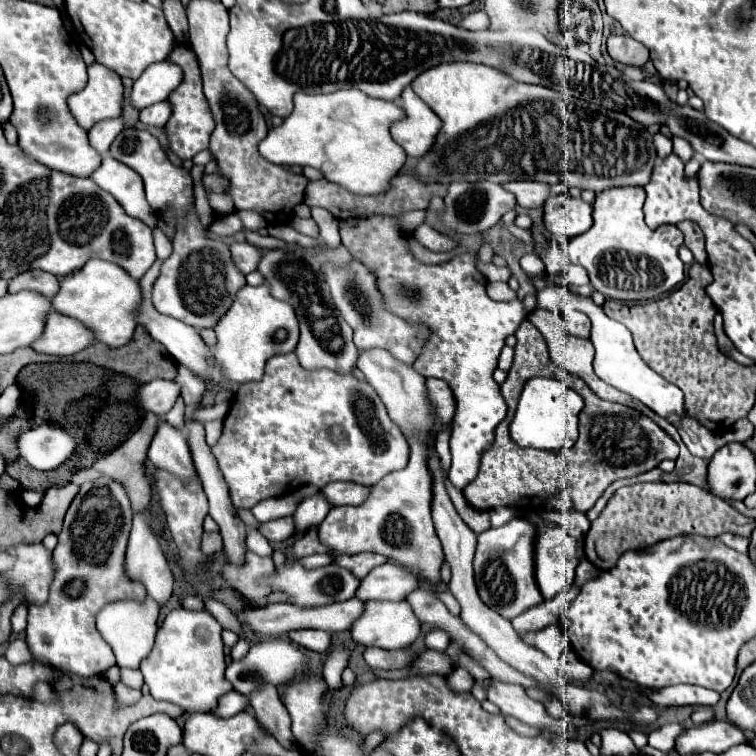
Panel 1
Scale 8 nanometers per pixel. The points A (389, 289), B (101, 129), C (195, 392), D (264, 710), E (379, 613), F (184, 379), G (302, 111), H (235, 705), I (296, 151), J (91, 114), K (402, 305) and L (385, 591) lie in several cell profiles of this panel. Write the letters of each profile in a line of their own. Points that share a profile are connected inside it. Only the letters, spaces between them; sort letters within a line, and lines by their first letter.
A K
B
C F
D
E
G I
H
J
L

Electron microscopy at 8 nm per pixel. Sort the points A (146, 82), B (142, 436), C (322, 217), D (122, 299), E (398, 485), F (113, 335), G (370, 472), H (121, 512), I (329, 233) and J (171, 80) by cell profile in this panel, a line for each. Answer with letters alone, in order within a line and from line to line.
A J
B
C I
D F
E
G
H

